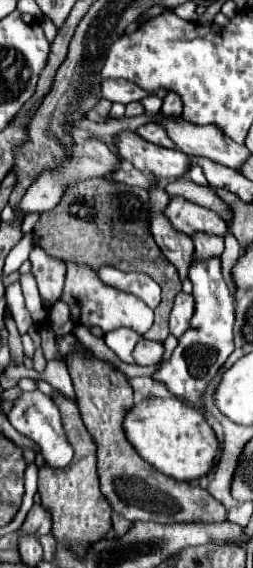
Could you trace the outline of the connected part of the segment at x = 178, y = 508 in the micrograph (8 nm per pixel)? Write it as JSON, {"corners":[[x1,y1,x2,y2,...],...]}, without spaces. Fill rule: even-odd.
{"corners":[[80,340,76,342,74,350,66,356,66,364,72,376,82,420,98,446,100,490,108,498,116,514,124,516,130,522,154,520,162,524,224,520,224,506,214,496,210,496,208,490,160,474,158,470,154,470,150,462,142,460,136,448,128,442,124,432,124,418,134,406,134,400,132,400,132,386,118,368,114,368,104,360,98,360,92,354,92,350,86,348],[202,494,204,494,204,504,202,504]]}

